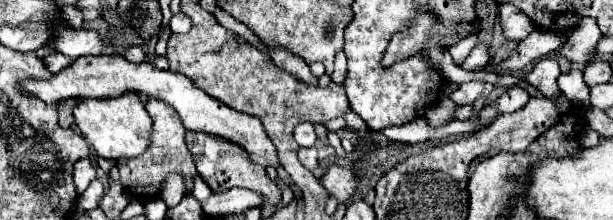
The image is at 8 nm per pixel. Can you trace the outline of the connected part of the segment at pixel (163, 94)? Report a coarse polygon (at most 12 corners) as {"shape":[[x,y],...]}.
{"shape":[[82,57],[26,97],[108,99],[134,91],[176,109],[188,131],[238,143],[260,167],[278,155],[256,117],[210,99],[186,75]]}

